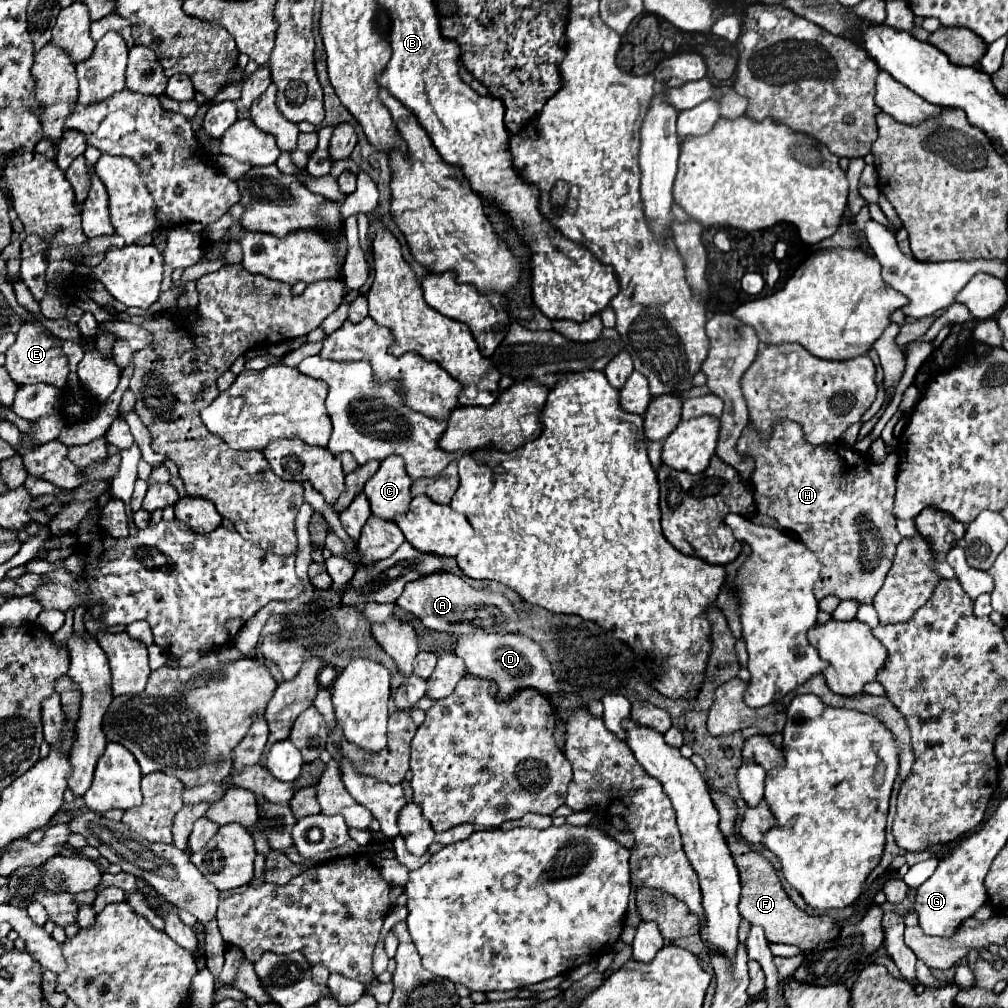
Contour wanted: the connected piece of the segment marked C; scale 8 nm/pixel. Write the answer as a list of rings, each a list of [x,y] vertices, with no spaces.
[[[388,456],[380,464],[378,472],[366,482],[364,494],[370,502],[372,514],[384,520],[394,520],[396,514],[410,506],[412,480],[406,472],[400,456]]]

